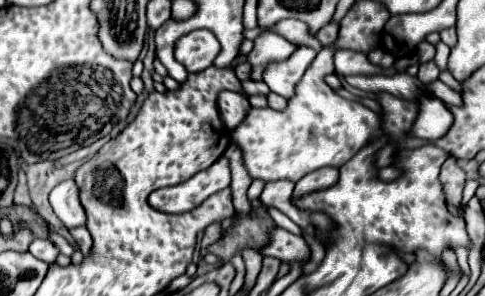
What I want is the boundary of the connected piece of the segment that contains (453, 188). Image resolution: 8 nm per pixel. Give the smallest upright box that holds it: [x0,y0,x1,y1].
[438,157,466,197]

